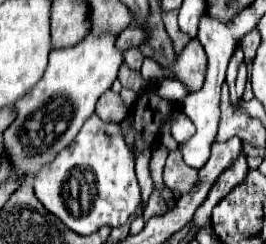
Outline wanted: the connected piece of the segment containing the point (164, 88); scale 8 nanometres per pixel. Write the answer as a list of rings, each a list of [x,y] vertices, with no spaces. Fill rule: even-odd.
[[[164,79],[158,89],[160,89],[160,97],[174,99],[178,103],[188,95],[188,87],[184,87],[184,83],[180,83],[178,79]]]

